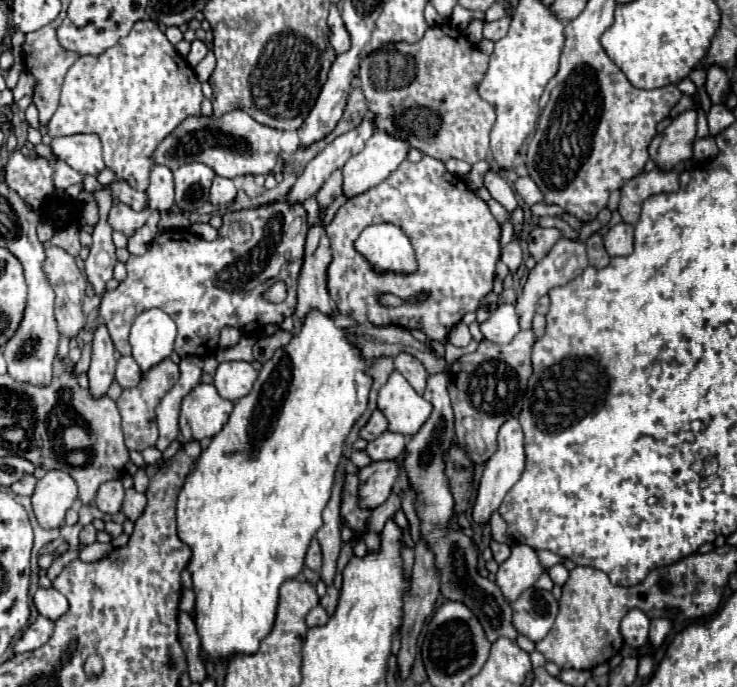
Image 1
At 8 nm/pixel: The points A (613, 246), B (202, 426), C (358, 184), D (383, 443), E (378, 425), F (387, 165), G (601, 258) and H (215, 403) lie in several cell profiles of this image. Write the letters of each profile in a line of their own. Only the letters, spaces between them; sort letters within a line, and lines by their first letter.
A
B H
C F
D
E
G

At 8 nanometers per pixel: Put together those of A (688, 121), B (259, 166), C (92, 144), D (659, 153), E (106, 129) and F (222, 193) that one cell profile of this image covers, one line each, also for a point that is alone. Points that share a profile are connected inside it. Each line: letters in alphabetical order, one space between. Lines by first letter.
A D
B
C
E
F

